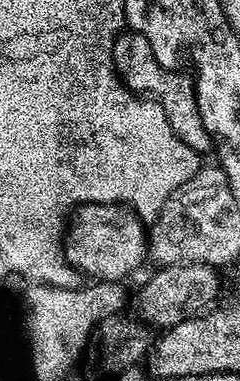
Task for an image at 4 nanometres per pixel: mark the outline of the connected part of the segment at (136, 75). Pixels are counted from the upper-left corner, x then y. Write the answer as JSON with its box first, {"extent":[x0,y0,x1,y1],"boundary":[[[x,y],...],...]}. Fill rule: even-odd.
{"extent":[114,31,212,154],"boundary":[[[123,31],[114,44],[114,69],[127,89],[143,98],[157,100],[162,105],[172,130],[191,150],[199,154],[205,154],[209,148],[211,151],[212,137],[200,118],[198,93],[191,77],[189,80],[178,72],[166,73],[162,64],[165,63],[155,56],[152,46],[148,46],[148,38],[144,38],[142,32]]]}

